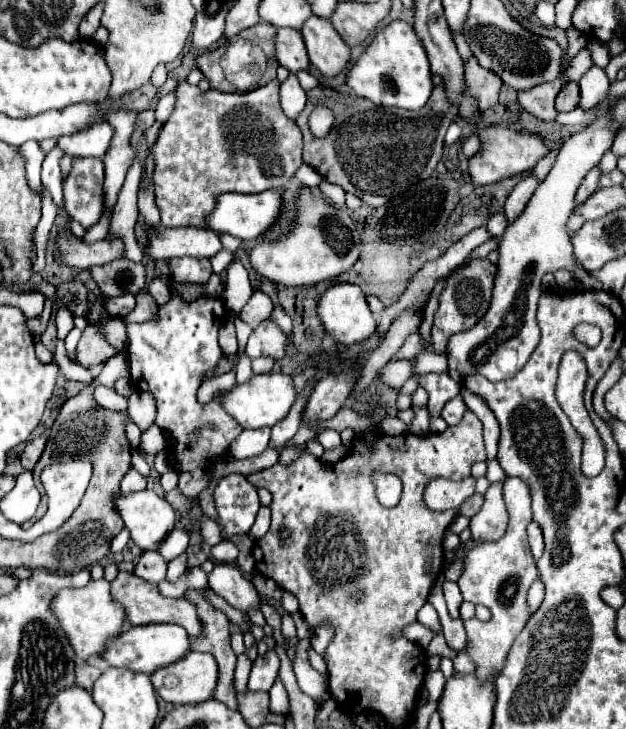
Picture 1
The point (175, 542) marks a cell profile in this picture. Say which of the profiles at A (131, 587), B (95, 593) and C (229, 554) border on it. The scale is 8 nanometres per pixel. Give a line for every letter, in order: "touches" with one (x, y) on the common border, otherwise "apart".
A: apart
B: apart
C: apart

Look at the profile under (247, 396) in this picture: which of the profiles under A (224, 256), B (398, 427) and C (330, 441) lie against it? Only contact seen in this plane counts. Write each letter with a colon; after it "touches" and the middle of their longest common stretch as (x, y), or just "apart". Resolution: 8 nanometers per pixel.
A: apart
B: apart
C: apart

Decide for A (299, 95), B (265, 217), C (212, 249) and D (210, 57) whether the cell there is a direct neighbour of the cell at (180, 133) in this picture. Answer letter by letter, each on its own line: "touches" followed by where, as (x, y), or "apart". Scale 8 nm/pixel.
A: touches (281, 106)
B: touches (234, 192)
C: touches (183, 226)
D: touches (223, 91)

